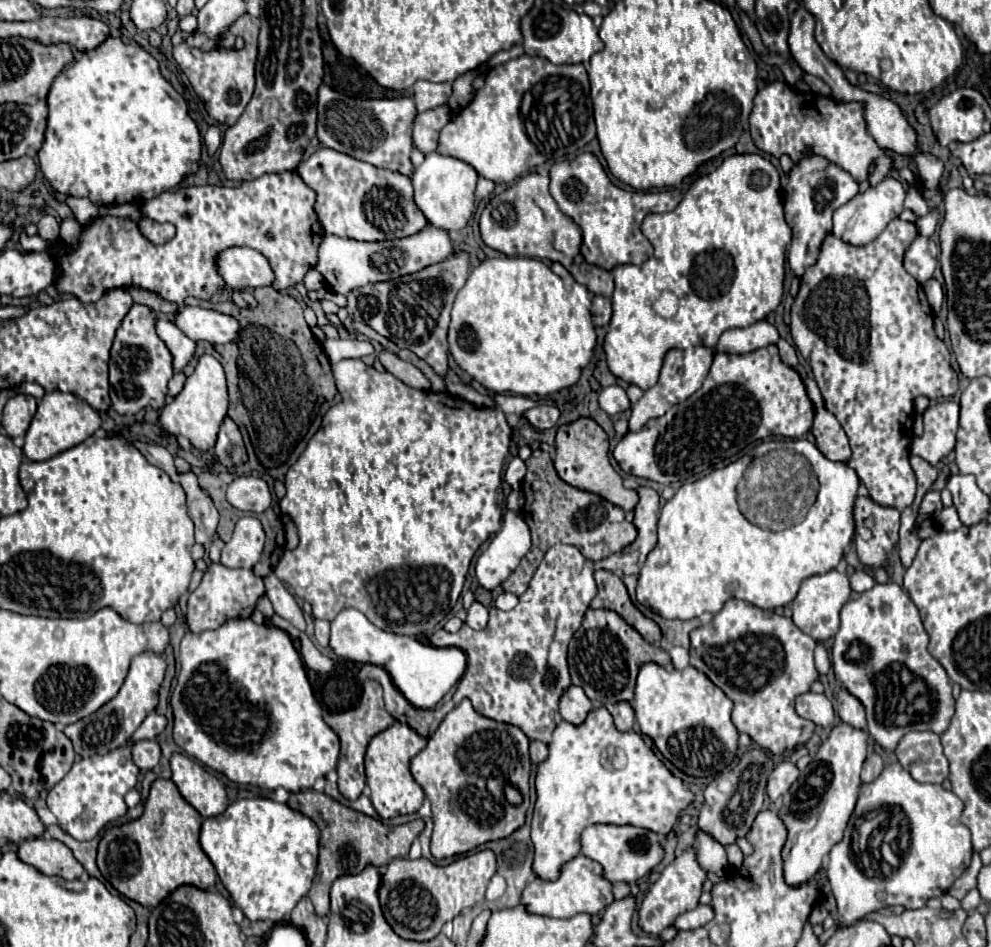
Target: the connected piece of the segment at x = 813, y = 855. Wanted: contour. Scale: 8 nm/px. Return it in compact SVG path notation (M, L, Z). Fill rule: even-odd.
M848 723L834 725L828 739L812 757L808 767L800 773L796 783L776 803L776 811L788 829L788 839L782 851L784 879L788 885L802 885L822 867L828 851L840 843L844 827L854 811L860 769L868 755L868 731L856 729Z

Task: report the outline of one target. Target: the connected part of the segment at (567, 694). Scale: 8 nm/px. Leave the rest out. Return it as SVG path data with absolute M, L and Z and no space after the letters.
M570 685L568 691L564 691L564 695L560 697L560 715L564 721L568 723L582 723L588 715L588 711L594 709L592 701L584 695L582 687Z

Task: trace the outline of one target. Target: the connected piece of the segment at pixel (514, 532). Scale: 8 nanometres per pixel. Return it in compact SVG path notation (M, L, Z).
M506 511L502 529L476 561L476 579L484 589L496 589L530 551L530 529L518 511Z

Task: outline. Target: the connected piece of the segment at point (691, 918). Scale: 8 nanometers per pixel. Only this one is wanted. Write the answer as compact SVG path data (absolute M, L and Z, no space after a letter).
M698 905L696 909L678 915L676 921L674 921L674 927L678 931L692 931L692 929L698 929L698 927L706 925L712 917L714 917L714 913L708 905Z

